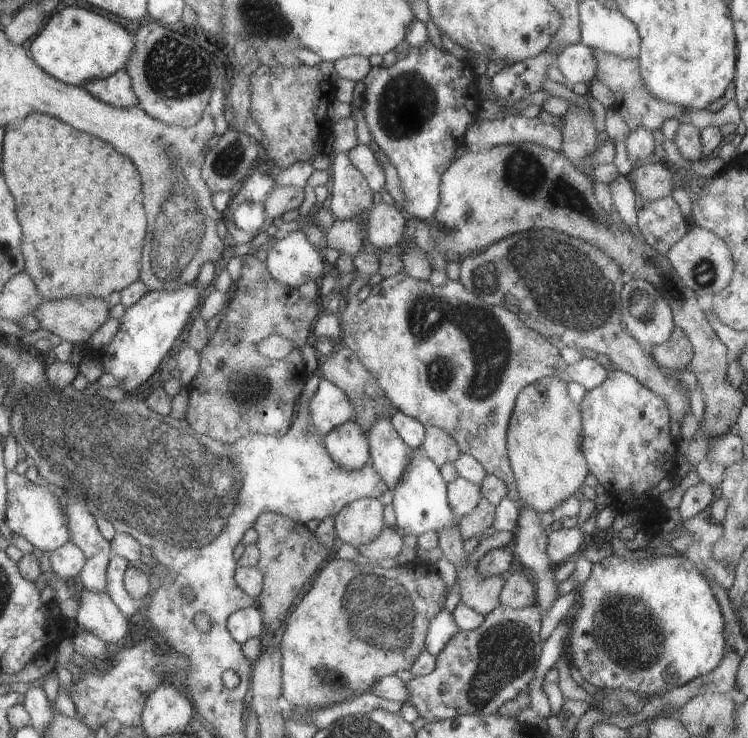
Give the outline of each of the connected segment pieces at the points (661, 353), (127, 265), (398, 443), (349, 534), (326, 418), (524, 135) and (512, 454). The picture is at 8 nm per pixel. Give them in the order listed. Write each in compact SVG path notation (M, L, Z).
M674 326L670 338L664 344L651 348L654 359L668 370L686 370L694 356L694 349L682 328Z
M30 113L21 125L17 127L15 125L5 125L5 127L1 168L4 172L6 184L10 188L9 191L16 198L16 214L18 214L22 230L24 230L22 232L22 252L25 256L25 271L31 276L41 297L46 298L46 300L60 300L60 298L70 296L89 296L108 300L112 292L120 292L126 286L138 281L142 268L140 260L142 258L142 248L146 244L146 234L148 234L148 222L146 222L146 210L144 210L144 204L142 204L144 194L142 194L140 174L138 174L138 170L136 170L136 166L132 164L130 158L116 152L112 145L105 140L93 134L78 132L76 128L68 126L59 118L44 113Z
M382 416L372 424L367 439L372 466L384 484L393 491L404 476L404 468L412 460L412 448L404 444L388 416Z
M370 497L361 498L344 506L334 516L338 544L350 544L358 548L378 538L386 526L384 507L379 499Z
M322 378L314 398L310 400L310 420L316 434L324 437L330 430L354 421L354 406L348 396L328 379Z
M520 114L507 115L505 118L494 120L478 117L474 122L470 122L469 127L466 128L463 146L468 152L474 152L496 145L516 143L540 144L540 146L562 153L563 130L558 126L542 122L538 117L527 118Z
M555 376L527 384L516 397L508 424L508 460L516 479L519 499L538 514L552 512L583 487L589 468L582 451L582 415L566 392L567 382Z

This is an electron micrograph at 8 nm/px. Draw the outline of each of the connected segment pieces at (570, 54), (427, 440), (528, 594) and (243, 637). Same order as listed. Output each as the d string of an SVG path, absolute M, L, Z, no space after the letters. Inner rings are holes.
M580 42L568 45L557 56L556 65L566 78L567 84L573 86L580 82L588 85L595 79L599 63L592 50L593 48Z
M427 426L425 429L426 434L421 447L436 466L441 467L446 462L453 464L460 458L460 447L449 432L436 426Z
M524 573L506 574L500 594L500 605L514 610L522 610L536 604L536 589Z
M258 605L237 610L228 617L227 627L230 636L241 645L247 640L261 638L264 628L263 612Z

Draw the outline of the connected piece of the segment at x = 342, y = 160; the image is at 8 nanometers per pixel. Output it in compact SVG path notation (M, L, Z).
M337 153L330 162L333 192L328 209L334 220L350 220L372 206L374 191L366 177L352 166L346 153Z

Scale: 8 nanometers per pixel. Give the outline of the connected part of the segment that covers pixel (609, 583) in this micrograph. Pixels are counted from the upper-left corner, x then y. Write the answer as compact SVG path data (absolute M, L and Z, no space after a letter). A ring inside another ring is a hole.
M682 553L674 556L654 554L642 560L627 560L622 556L613 554L595 562L591 570L589 578L582 585L575 587L579 595L575 607L571 611L570 644L566 648L567 660L570 665L576 666L580 670L584 680L600 689L620 688L620 690L638 692L642 696L642 700L648 700L650 696L656 696L658 692L666 692L668 688L685 685L689 680L694 680L694 678L708 674L714 668L718 668L720 660L724 658L726 648L726 635L724 633L726 632L724 630L726 622L722 617L718 600L716 600L716 596L714 596L707 581L707 575L698 570L692 559Z

